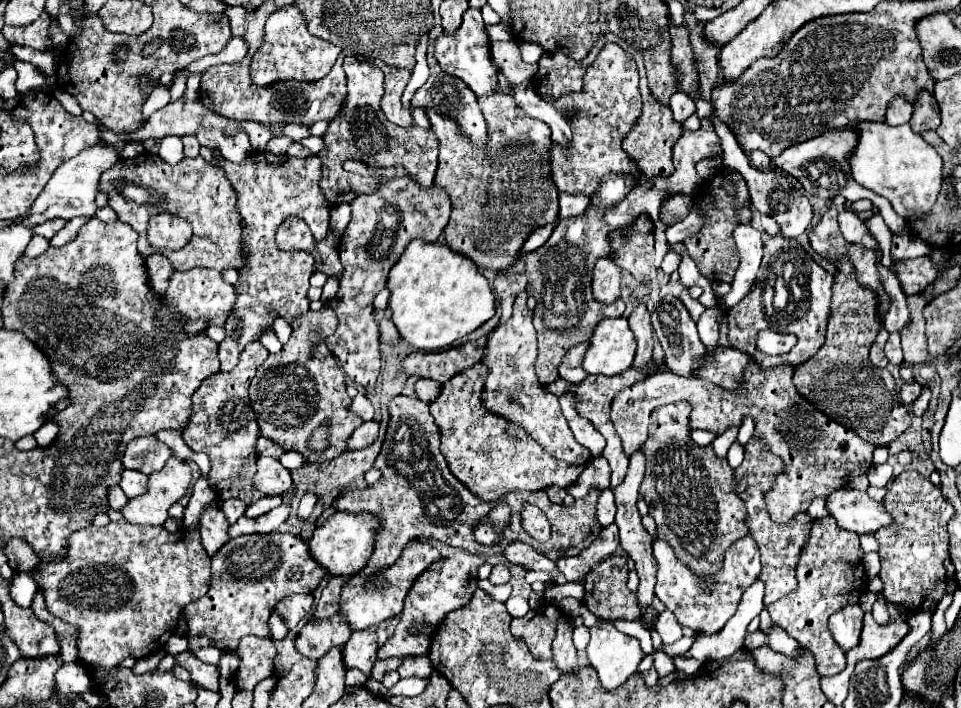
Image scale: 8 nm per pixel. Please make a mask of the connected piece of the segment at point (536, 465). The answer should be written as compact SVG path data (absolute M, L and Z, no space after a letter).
M477 362L475 366L455 374L455 378L443 382L441 394L429 404L431 416L435 418L435 424L439 426L439 432L441 432L441 452L443 452L453 476L457 480L461 480L473 494L477 494L483 500L495 500L513 488L543 490L545 486L553 486L553 484L559 488L571 486L571 482L575 482L575 478L581 474L583 466L569 466L567 462L557 462L555 458L545 454L545 450L539 448L539 444L533 438L523 434L523 430L519 430L519 426L507 422L499 416L487 414L483 410L483 406L479 404L479 394L481 394L485 376L487 376L487 366L483 362Z

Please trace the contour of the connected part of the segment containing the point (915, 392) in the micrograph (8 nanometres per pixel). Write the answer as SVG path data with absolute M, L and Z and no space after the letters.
M911 382L911 384L903 384L901 386L901 400L905 402L905 404L911 404L917 396L919 396L919 392L921 392L921 384L917 384L917 382Z

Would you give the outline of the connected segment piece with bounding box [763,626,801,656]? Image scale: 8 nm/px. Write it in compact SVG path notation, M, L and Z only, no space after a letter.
M775 626L775 630L771 632L763 632L767 636L767 644L769 648L773 648L775 652L783 652L785 656L793 656L797 652L799 642L795 642L791 636L787 636L779 626Z

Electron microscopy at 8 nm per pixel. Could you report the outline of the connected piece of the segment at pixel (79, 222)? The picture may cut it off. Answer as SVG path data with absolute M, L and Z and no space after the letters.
M73 218L73 220L69 220L67 224L65 224L65 228L51 240L51 246L55 246L55 248L59 248L59 246L65 246L65 244L69 244L75 236L77 236L77 232L79 232L79 228L85 224L85 222L89 222L91 218Z

